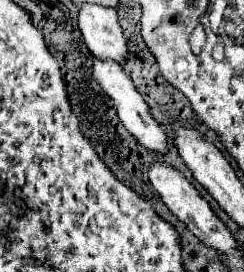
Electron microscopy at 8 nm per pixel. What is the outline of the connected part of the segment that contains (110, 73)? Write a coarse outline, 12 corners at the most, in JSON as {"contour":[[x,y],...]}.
{"contour":[[92,57],[92,75],[118,117],[146,149],[166,153],[152,119],[122,65]]}

